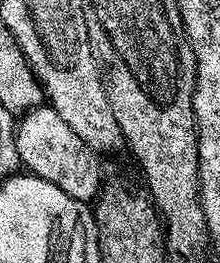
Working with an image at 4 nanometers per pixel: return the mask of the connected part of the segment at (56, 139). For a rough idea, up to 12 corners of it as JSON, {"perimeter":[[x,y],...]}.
{"perimeter":[[52,106],[24,113],[19,158],[71,198],[96,201],[98,153]]}

